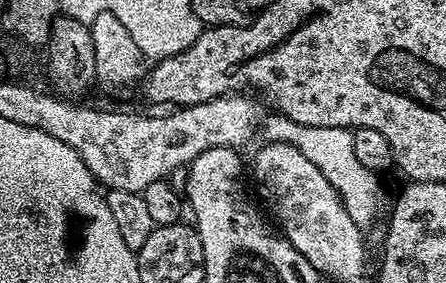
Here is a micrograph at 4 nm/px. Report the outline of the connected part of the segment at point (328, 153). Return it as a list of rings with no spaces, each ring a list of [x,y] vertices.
[[[280,113],[274,114],[274,116],[274,119],[269,123],[268,138],[275,143],[290,143],[291,145],[295,145],[295,149],[299,149],[299,153],[303,153],[303,157],[307,157],[307,161],[311,161],[311,165],[315,165],[319,169],[319,173],[323,173],[323,177],[337,191],[337,195],[343,201],[347,213],[351,213],[351,221],[355,221],[358,227],[362,229],[368,228],[368,223],[381,211],[381,183],[377,180],[380,179],[378,172],[359,165],[359,160],[355,158],[353,131],[348,127],[299,125],[295,121],[285,118]]]

